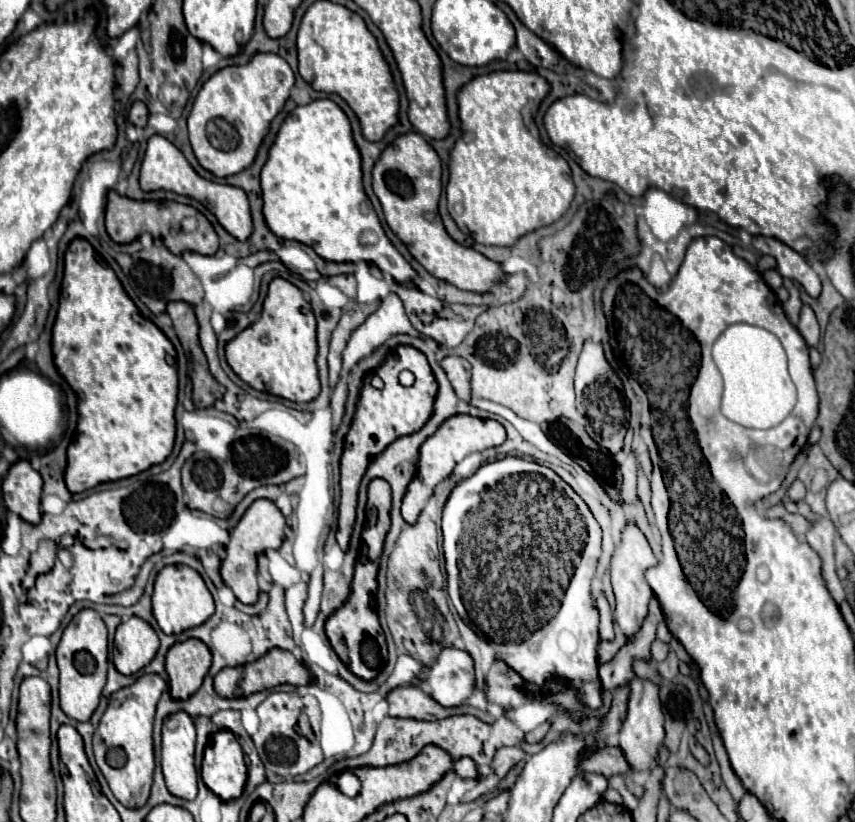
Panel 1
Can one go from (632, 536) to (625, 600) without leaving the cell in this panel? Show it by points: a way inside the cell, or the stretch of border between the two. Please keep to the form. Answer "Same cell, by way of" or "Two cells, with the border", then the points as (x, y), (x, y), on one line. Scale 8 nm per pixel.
Same cell, by way of (629, 568)

